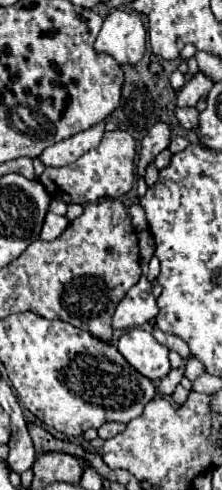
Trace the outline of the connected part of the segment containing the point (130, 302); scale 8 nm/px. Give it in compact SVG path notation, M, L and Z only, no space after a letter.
M143 268L139 282L119 302L115 316L113 316L113 328L123 330L131 326L141 326L149 322L151 318L155 318L157 312L159 312L159 306L155 302L151 284L147 280L147 268Z

